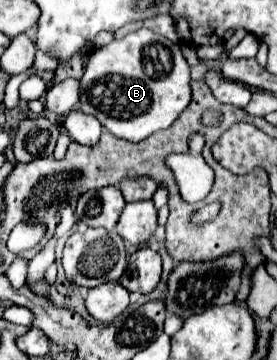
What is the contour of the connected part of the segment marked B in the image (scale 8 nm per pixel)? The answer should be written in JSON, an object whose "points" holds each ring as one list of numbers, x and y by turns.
{"points":[[142,28,122,40,112,40,88,58,84,76,80,78,78,108,84,114,96,116,114,136,140,142,168,128,188,106,190,98,190,66,180,46]]}

